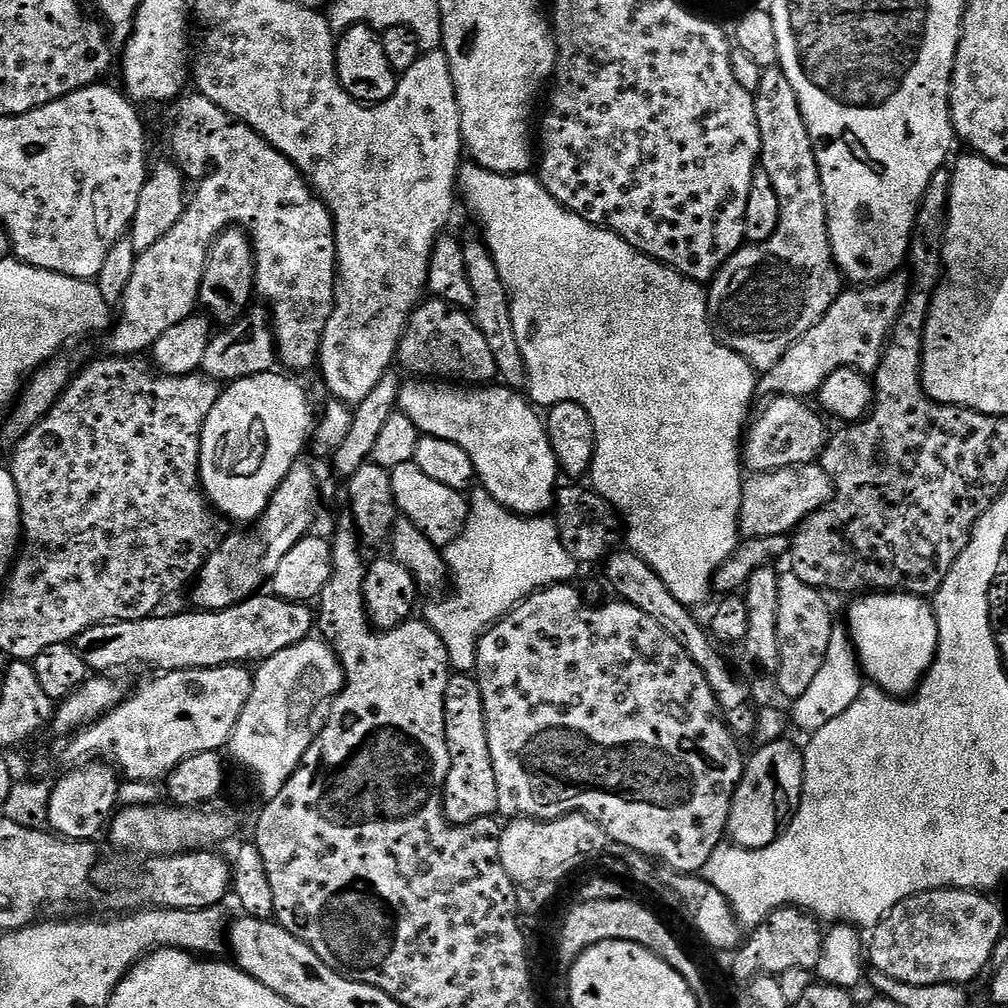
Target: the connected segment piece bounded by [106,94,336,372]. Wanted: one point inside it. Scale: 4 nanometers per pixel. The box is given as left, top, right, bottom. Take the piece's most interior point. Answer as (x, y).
(251, 185)

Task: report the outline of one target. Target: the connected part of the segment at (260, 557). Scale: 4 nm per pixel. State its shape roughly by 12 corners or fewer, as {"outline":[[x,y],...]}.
{"outline":[[298,459],[245,536],[196,573],[193,609],[257,595],[315,529],[316,472]]}

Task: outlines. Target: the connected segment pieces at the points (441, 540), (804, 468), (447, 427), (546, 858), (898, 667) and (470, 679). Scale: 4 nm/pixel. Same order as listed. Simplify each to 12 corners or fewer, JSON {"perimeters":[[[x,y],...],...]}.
{"perimeters":[[[391,471],[399,515],[437,550],[462,534],[469,497],[422,474]],[[818,462],[749,475],[740,535],[795,533],[832,499]],[[401,383],[420,434],[462,446],[517,516],[556,503],[541,413],[507,386]],[[581,812],[512,818],[500,857],[517,886],[551,881],[603,853],[602,826]],[[873,591],[846,627],[865,677],[911,697],[938,650],[925,597]],[[449,675],[444,725],[450,770],[445,818],[495,817],[482,690]]]}

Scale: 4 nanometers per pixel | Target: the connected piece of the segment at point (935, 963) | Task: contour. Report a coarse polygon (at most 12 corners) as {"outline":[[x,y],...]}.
{"outline":[[935,888],[871,929],[871,967],[971,985],[1006,932],[992,898]]}

